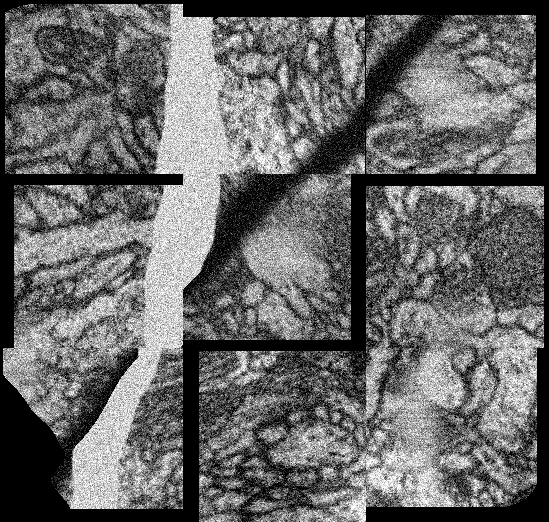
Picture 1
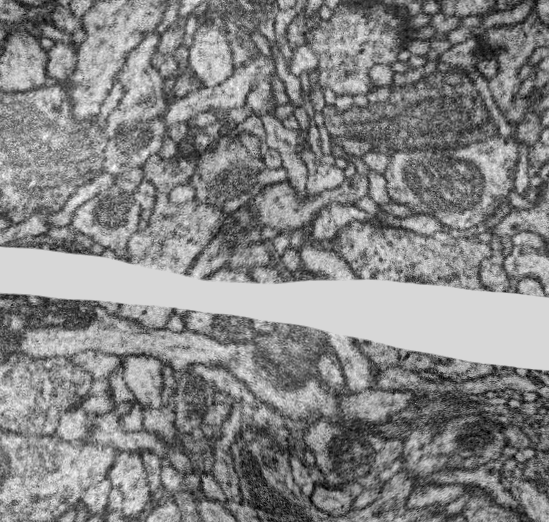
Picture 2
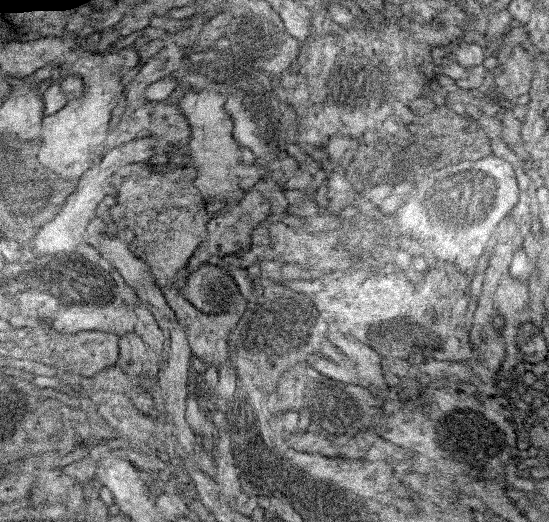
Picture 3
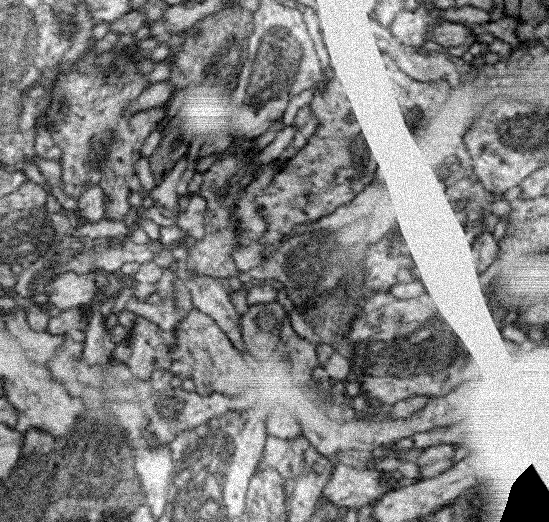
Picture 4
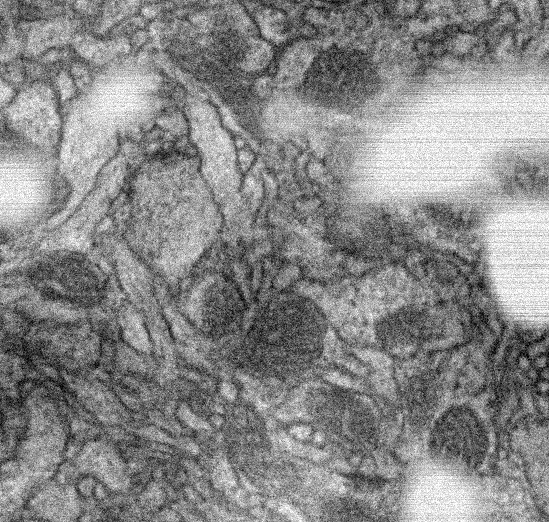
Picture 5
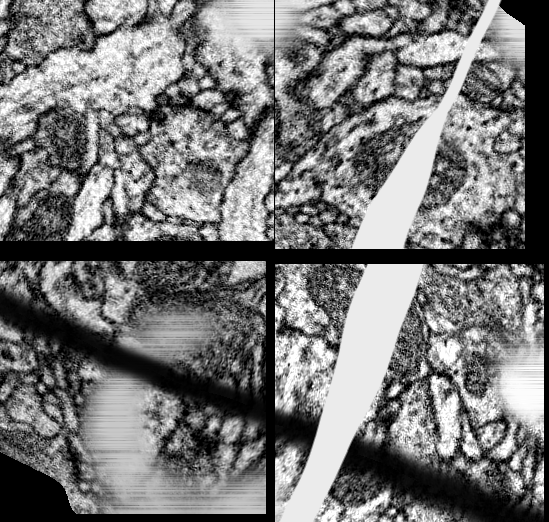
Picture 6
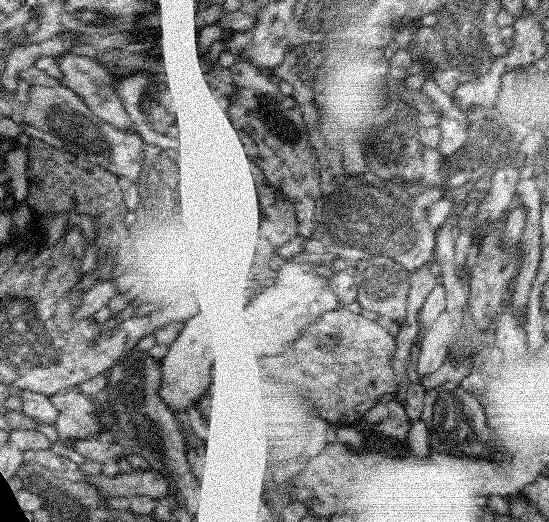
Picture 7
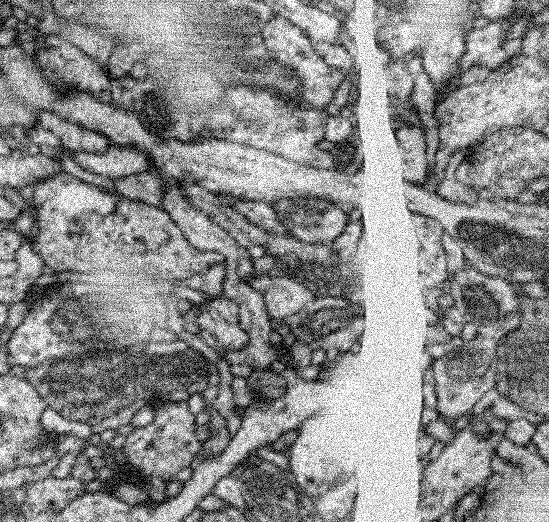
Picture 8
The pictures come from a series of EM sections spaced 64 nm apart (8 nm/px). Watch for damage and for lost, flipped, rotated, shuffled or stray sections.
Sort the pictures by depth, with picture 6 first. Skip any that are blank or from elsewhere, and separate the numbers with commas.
6, 7, 5, 3, 4, 2, 8, 1

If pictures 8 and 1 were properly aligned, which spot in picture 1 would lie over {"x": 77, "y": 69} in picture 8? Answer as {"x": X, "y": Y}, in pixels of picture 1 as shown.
{"x": 56, "y": 214}

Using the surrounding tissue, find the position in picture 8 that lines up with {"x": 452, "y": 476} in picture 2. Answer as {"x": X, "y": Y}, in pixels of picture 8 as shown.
{"x": 81, "y": 35}

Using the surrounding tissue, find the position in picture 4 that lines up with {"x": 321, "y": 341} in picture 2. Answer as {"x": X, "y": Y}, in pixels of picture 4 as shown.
{"x": 313, "y": 245}

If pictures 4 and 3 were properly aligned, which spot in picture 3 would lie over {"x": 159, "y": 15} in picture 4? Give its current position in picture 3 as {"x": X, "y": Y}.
{"x": 459, "y": 85}

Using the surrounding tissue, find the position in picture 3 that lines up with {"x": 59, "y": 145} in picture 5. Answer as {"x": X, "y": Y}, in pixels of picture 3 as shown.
{"x": 38, "y": 149}

